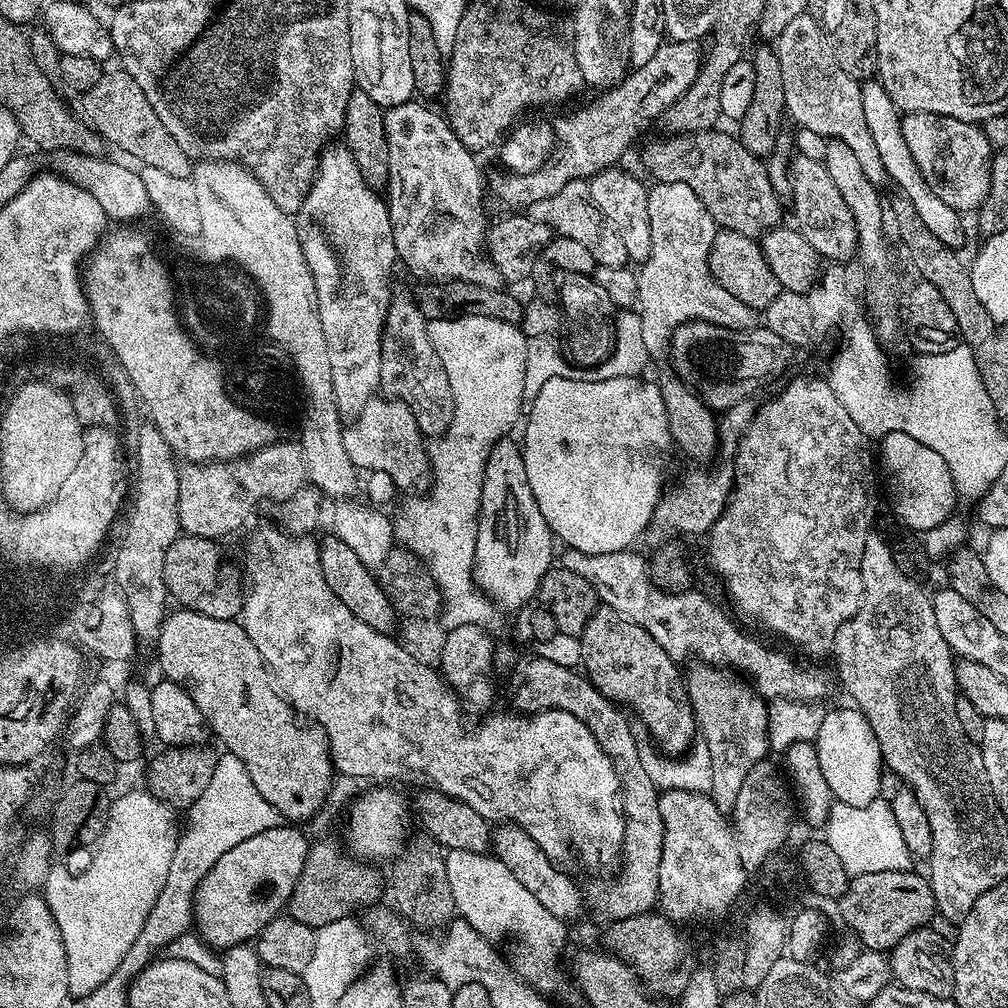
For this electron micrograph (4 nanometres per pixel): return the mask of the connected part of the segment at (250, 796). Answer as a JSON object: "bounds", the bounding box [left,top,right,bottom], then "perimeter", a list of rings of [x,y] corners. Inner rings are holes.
{"bounds":[114,754,282,980],"perimeter":[[[231,754],[217,755],[210,786],[202,790],[202,798],[195,800],[187,812],[188,825],[185,823],[180,833],[174,862],[170,862],[170,874],[166,874],[166,886],[150,910],[138,938],[134,940],[134,946],[130,946],[120,968],[114,970],[116,980],[120,980],[120,976],[135,980],[175,940],[189,935],[188,927],[191,929],[194,924],[194,901],[198,886],[214,862],[226,854],[226,850],[234,850],[238,842],[246,842],[246,838],[270,832],[282,824],[279,810],[270,806],[262,794],[258,794],[258,786],[254,786],[244,763]]]}

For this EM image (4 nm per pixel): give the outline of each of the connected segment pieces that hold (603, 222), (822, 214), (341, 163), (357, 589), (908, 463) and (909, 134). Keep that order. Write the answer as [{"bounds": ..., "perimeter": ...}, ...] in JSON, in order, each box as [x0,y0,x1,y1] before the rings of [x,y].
[{"bounds":[526,180,629,267],"perimeter":[[[588,180],[566,182],[566,186],[558,190],[558,194],[550,194],[550,198],[542,198],[542,202],[534,202],[534,206],[527,208],[526,214],[534,218],[534,222],[543,222],[546,226],[550,226],[550,230],[556,236],[570,238],[582,245],[585,250],[590,250],[597,265],[622,267],[629,263],[626,242],[601,212],[599,204],[594,203],[590,198]]]},{"bounds":[790,155,857,262],"perimeter":[[[793,155],[791,161],[790,189],[792,188],[792,212],[796,215],[795,227],[814,246],[814,250],[825,261],[840,262],[857,255],[856,227],[854,214],[850,214],[850,206],[834,186],[826,166],[812,156]]]},{"bounds":[295,142,398,420],"perimeter":[[[334,142],[321,153],[316,176],[295,217],[299,244],[310,266],[315,294],[318,295],[319,318],[326,339],[326,351],[329,352],[335,404],[341,417],[346,420],[356,419],[380,388],[381,338],[394,291],[390,280],[398,257],[393,227],[390,226],[387,203],[377,196],[377,191],[362,178],[352,152],[343,143]]]},{"bounds":[319,535,398,633],"perimeter":[[[336,535],[327,536],[325,540],[319,541],[320,565],[326,584],[334,590],[334,594],[338,594],[342,606],[346,606],[346,610],[350,610],[358,618],[362,618],[366,626],[374,626],[374,630],[379,632],[395,633],[398,628],[396,605],[384,591],[384,585],[380,583],[377,573],[366,567],[358,558],[358,554],[354,554],[354,550],[350,550]]]},{"bounds":[878,432,958,534],"perimeter":[[[889,432],[879,441],[878,464],[884,467],[884,476],[888,479],[888,492],[892,495],[891,511],[907,527],[917,534],[930,531],[932,527],[945,523],[953,515],[956,508],[958,495],[955,490],[954,482],[951,480],[950,470],[947,469],[945,462],[937,451],[924,446],[910,434],[902,432]]]},{"bounds":[901,112,994,214],"perimeter":[[[910,112],[903,117],[901,128],[911,157],[938,198],[961,214],[975,213],[984,205],[990,190],[994,146],[979,123],[971,124],[942,114]]]}]

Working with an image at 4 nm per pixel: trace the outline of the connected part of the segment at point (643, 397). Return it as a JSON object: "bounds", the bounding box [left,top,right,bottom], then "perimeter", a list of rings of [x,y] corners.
{"bounds":[522,374,674,554],"perimeter":[[[567,374],[550,376],[539,388],[537,397],[530,406],[530,412],[523,421],[522,447],[526,462],[526,478],[530,478],[530,490],[534,490],[534,502],[538,502],[538,510],[542,510],[542,518],[546,518],[553,537],[559,543],[561,540],[562,543],[568,544],[564,546],[575,552],[610,554],[631,549],[635,545],[632,543],[635,540],[639,541],[644,531],[648,529],[656,503],[660,501],[662,495],[660,483],[664,480],[664,467],[668,464],[668,447],[671,446],[672,440],[674,441],[674,433],[671,426],[668,425],[668,411],[661,385],[659,383],[651,384],[650,381],[644,379],[643,375],[606,378],[605,381],[594,381],[591,378],[575,380],[574,377],[567,376]]]}

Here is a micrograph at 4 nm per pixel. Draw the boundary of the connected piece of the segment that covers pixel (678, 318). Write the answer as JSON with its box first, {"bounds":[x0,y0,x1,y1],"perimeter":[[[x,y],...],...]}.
{"bounds":[634,182,757,361],"perimeter":[[[682,182],[653,183],[648,188],[650,210],[650,254],[636,272],[637,298],[634,305],[642,324],[643,341],[653,361],[667,357],[672,335],[678,326],[691,320],[705,320],[743,332],[757,327],[757,309],[738,302],[712,276],[708,265],[710,234],[718,226],[702,206],[702,198]]]}

